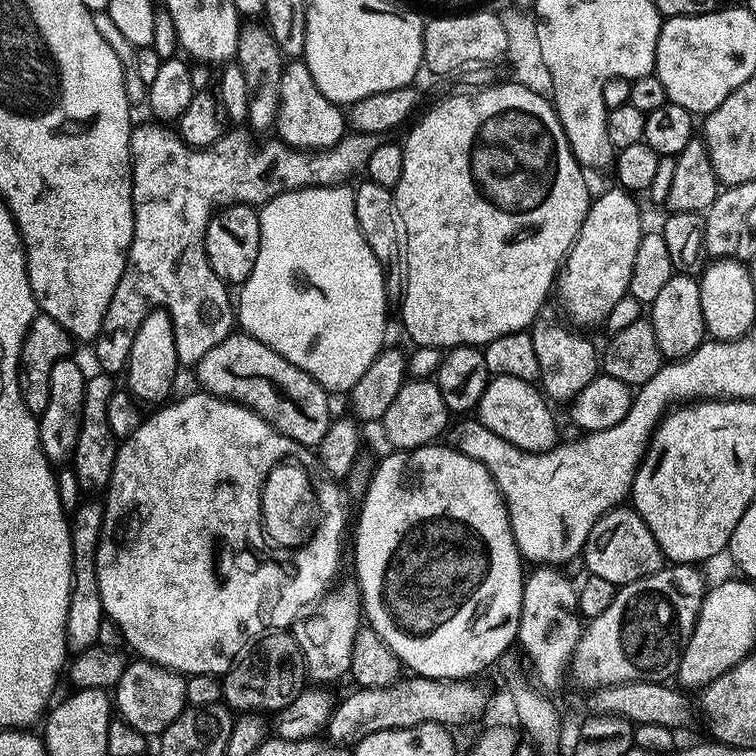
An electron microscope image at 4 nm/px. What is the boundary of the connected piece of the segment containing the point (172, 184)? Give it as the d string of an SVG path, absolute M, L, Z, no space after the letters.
M159 123L144 124L133 127L132 137L130 138L130 154L132 155L132 213L134 214L134 230L132 231L132 241L128 247L128 254L124 261L124 273L118 278L116 289L114 290L114 298L110 298L110 306L106 306L106 318L102 322L102 330L94 341L96 347L96 360L100 363L99 371L104 374L123 373L128 363L128 355L130 354L130 346L134 342L134 334L138 334L138 326L146 319L150 313L157 310L163 310L168 313L168 317L172 320L172 329L174 330L174 338L176 339L176 358L181 365L189 364L195 366L199 364L202 358L206 358L206 354L210 354L210 350L214 350L214 346L218 346L218 342L222 342L226 337L233 335L234 332L234 300L228 297L230 291L229 285L225 281L218 278L218 274L214 274L214 270L208 261L208 255L204 249L204 235L208 229L208 224L213 218L214 213L230 204L251 204L253 206L263 206L268 200L273 200L276 196L281 196L287 192L293 192L299 188L330 188L333 186L343 185L348 182L351 176L356 176L365 171L370 162L370 154L374 154L374 146L382 143L381 137L370 134L369 132L360 132L357 130L349 131L338 143L332 148L323 150L301 150L299 148L291 148L289 144L283 142L275 142L276 144L266 144L262 148L255 149L251 142L248 141L249 133L244 132L228 132L225 131L220 139L215 140L209 148L191 148L189 144L184 143L175 131L167 132L167 127L161 126Z

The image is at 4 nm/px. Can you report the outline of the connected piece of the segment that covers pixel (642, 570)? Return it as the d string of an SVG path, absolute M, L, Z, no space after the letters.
M628 506L611 508L601 516L584 543L583 560L591 575L606 578L606 582L617 586L629 584L638 578L646 578L666 564L666 557L660 551L654 534L650 534L646 522L642 522L640 515Z

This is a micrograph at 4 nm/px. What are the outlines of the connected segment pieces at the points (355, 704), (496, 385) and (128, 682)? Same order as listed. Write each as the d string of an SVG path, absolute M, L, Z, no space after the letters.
M415 675L412 684L398 682L390 688L356 688L332 709L326 725L326 733L333 745L354 746L362 738L378 730L409 728L415 724L443 724L453 726L462 720L470 720L484 712L484 696L471 679L429 680Z
M492 376L478 405L478 419L484 423L486 430L494 430L498 438L506 438L506 442L518 446L524 452L550 452L557 447L558 439L556 440L556 420L548 407L549 401L535 383L520 378Z
M133 659L125 667L122 678L114 689L114 708L119 719L134 730L149 738L159 737L186 710L185 677L178 672L171 672L148 660Z

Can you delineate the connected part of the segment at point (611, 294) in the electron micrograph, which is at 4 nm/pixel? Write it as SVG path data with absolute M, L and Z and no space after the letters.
M612 186L609 192L602 193L597 200L595 197L589 203L588 213L582 222L582 230L572 243L572 248L568 251L568 259L564 261L558 276L558 292L560 288L560 296L565 304L563 307L566 312L568 307L567 315L577 325L596 323L599 325L614 306L618 305L618 300L628 295L630 273L634 271L634 257L638 255L638 242L646 228L646 225L640 221L640 208L636 205L636 200L637 197L633 193L626 192L619 186Z

